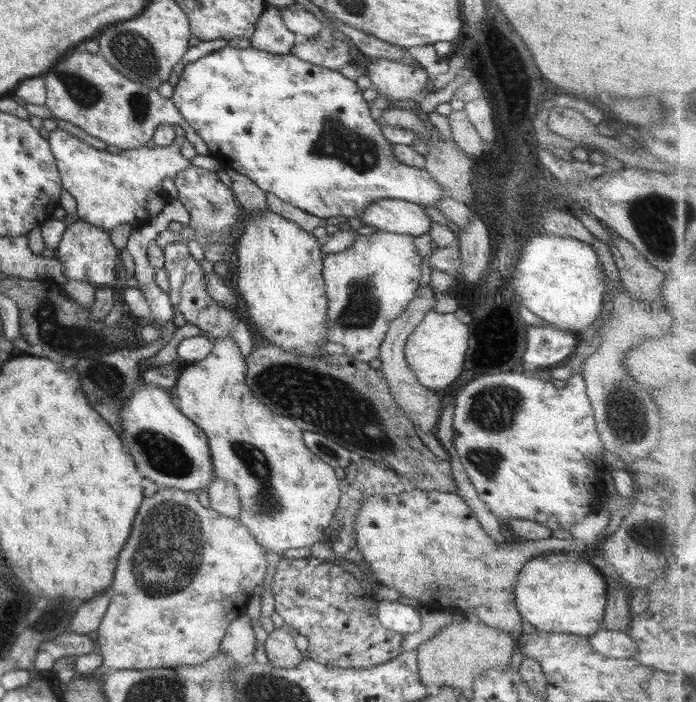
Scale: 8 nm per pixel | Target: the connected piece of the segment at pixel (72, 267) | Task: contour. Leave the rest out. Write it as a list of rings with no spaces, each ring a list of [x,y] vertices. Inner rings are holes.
[[[78,219],[74,224],[66,227],[55,255],[55,259],[63,264],[63,273],[66,277],[88,281],[96,288],[116,284],[117,277],[114,268],[119,259],[116,246],[110,241],[109,231]]]

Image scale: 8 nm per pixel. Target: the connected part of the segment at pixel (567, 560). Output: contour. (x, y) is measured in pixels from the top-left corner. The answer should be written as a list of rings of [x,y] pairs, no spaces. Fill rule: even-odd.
[[[552,551],[524,563],[516,579],[514,604],[536,631],[590,637],[603,628],[608,583],[584,553]]]

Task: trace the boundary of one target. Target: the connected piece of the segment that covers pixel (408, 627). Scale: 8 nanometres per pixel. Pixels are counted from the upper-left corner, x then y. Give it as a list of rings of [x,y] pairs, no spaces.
[[[396,601],[377,602],[377,617],[386,628],[404,635],[414,634],[421,629],[421,614],[411,605]]]

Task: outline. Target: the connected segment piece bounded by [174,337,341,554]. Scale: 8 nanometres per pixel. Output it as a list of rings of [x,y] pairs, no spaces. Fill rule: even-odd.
[[[232,337],[216,339],[213,349],[204,360],[188,362],[180,370],[174,403],[180,412],[196,423],[208,437],[210,460],[214,468],[214,479],[222,478],[236,486],[241,502],[238,520],[255,536],[258,544],[268,550],[282,554],[289,548],[311,547],[323,540],[326,528],[334,519],[341,499],[340,480],[335,469],[320,461],[304,444],[303,432],[292,419],[272,412],[260,402],[245,383],[245,356]]]

